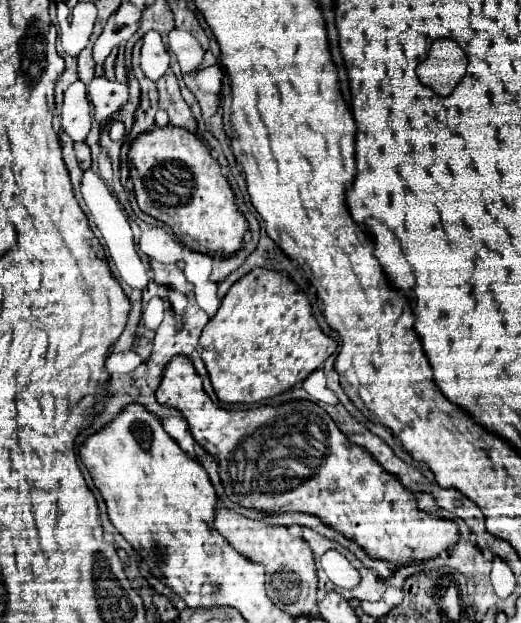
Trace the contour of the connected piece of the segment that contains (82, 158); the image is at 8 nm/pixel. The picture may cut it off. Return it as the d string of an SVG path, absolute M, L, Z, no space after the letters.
M75 142L75 154L77 154L77 162L79 168L85 172L91 166L91 150L85 142Z

